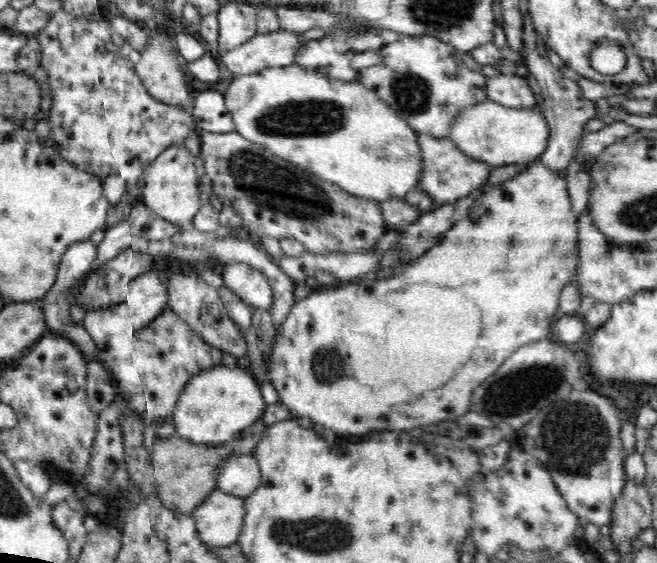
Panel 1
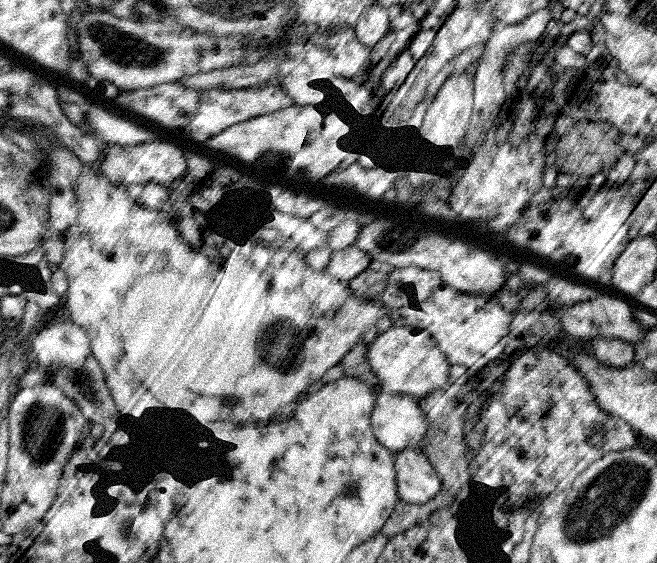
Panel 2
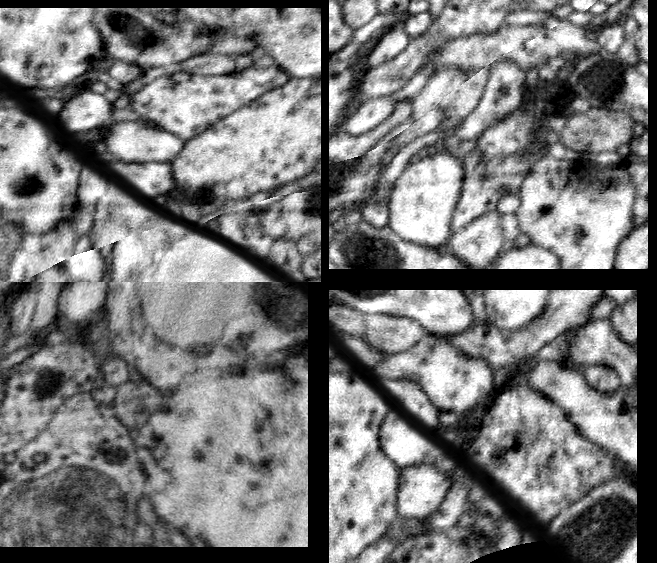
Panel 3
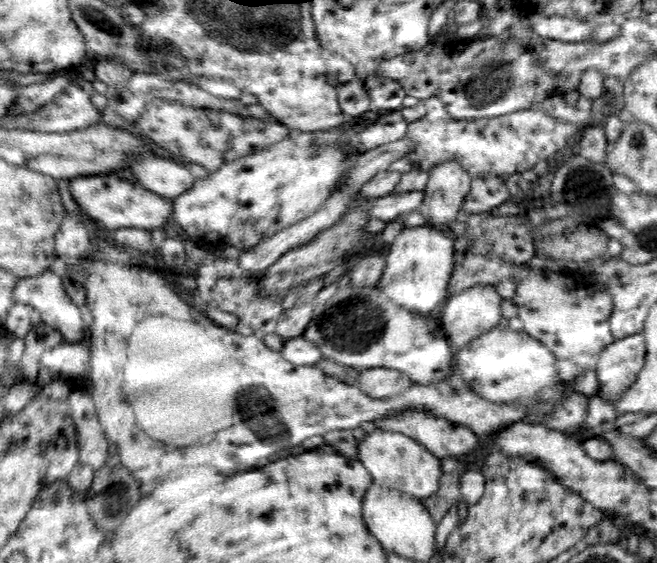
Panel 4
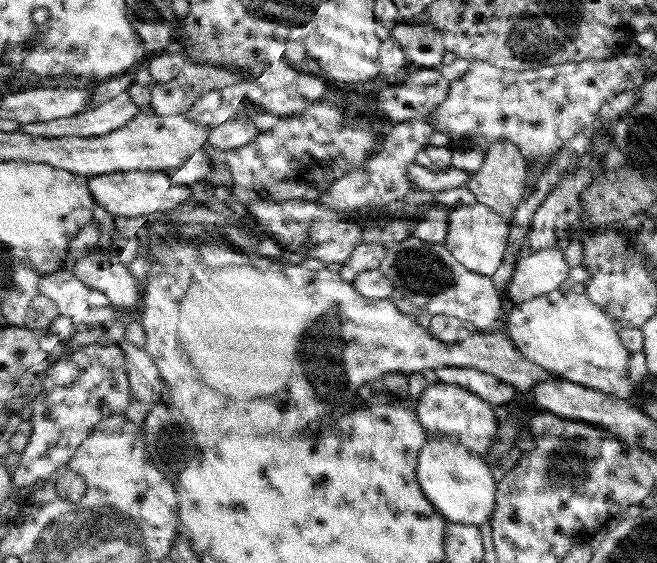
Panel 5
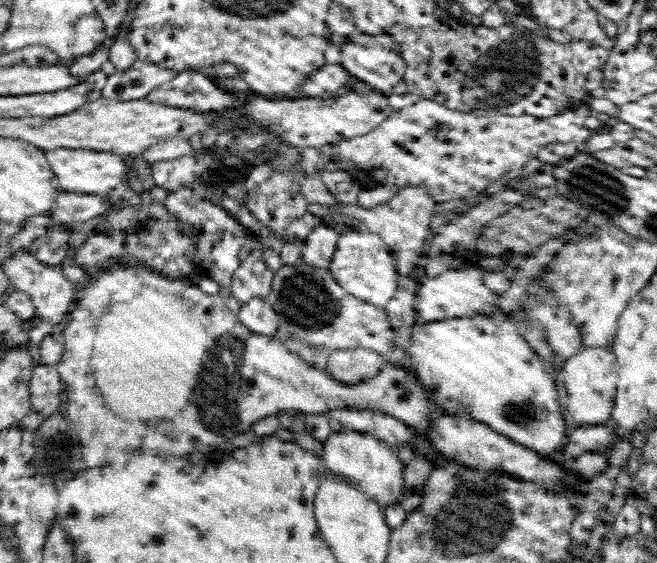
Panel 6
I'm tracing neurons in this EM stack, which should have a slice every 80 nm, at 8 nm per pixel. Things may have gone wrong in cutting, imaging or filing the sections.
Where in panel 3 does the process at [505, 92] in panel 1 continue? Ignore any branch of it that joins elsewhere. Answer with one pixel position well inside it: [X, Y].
[86, 111]

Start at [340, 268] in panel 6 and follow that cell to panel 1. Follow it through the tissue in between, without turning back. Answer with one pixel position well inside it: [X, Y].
[167, 183]

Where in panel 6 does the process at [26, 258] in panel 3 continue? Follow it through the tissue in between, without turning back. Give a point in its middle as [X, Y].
[53, 296]

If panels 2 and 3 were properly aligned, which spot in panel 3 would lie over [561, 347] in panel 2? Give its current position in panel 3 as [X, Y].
[545, 383]

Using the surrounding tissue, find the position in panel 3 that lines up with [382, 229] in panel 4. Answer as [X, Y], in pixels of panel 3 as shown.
[383, 160]

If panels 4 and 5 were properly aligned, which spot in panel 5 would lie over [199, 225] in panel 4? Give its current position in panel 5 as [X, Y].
[258, 181]

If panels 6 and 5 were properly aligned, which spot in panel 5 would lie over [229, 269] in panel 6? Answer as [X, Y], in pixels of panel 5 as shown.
[330, 243]

